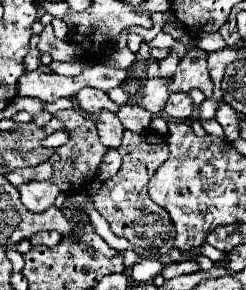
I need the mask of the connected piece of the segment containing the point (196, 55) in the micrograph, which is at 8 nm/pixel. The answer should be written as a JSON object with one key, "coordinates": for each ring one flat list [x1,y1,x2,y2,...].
{"coordinates":[[191,49,185,53,185,57,179,61,177,71,169,83,169,91,191,91,199,89,205,93,205,97,213,95,213,83,209,79,209,69,207,69,207,51,203,49]]}

